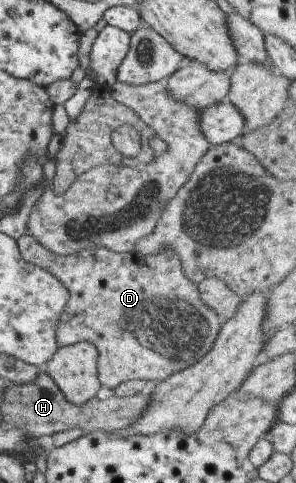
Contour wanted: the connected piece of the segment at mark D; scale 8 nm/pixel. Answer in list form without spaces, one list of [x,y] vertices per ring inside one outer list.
[[[30,235],[21,236],[16,247],[23,261],[49,272],[67,290],[67,301],[55,324],[58,347],[89,342],[97,350],[97,379],[100,386],[113,389],[126,381],[145,381],[148,386],[162,382],[176,371],[195,363],[211,349],[220,324],[214,311],[202,304],[197,284],[184,278],[174,249],[162,244],[157,253],[117,253],[106,247],[88,247],[69,255],[55,255]]]

